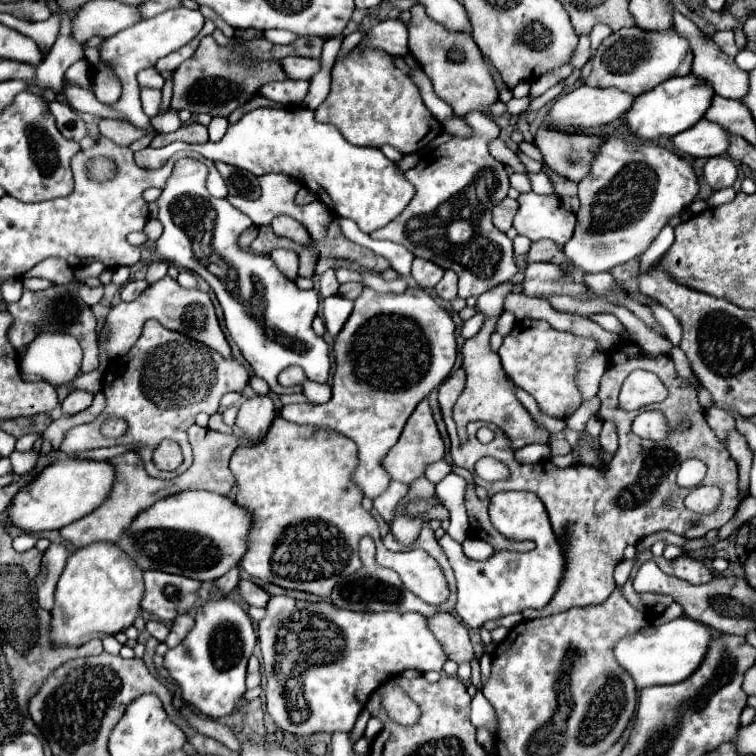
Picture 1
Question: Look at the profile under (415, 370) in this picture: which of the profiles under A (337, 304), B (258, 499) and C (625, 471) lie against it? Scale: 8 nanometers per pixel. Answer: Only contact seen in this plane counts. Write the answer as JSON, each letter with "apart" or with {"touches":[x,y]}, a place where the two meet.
{"A":{"touches":[346,320]},"B":{"touches":[339,432]},"C":{"touches":[448,376]}}

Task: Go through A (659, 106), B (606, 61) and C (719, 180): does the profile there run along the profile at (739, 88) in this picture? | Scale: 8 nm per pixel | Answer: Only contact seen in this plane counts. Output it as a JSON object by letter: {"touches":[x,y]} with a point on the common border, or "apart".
{"A":{"touches":[705,80]},"B":{"touches":[688,43]},"C":"apart"}

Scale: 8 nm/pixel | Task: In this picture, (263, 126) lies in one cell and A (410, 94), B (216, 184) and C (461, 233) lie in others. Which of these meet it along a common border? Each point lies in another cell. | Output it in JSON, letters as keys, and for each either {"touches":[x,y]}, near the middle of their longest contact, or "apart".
{"A":{"touches":[341,133]},"B":{"touches":[208,159]},"C":{"touches":[406,204]}}

